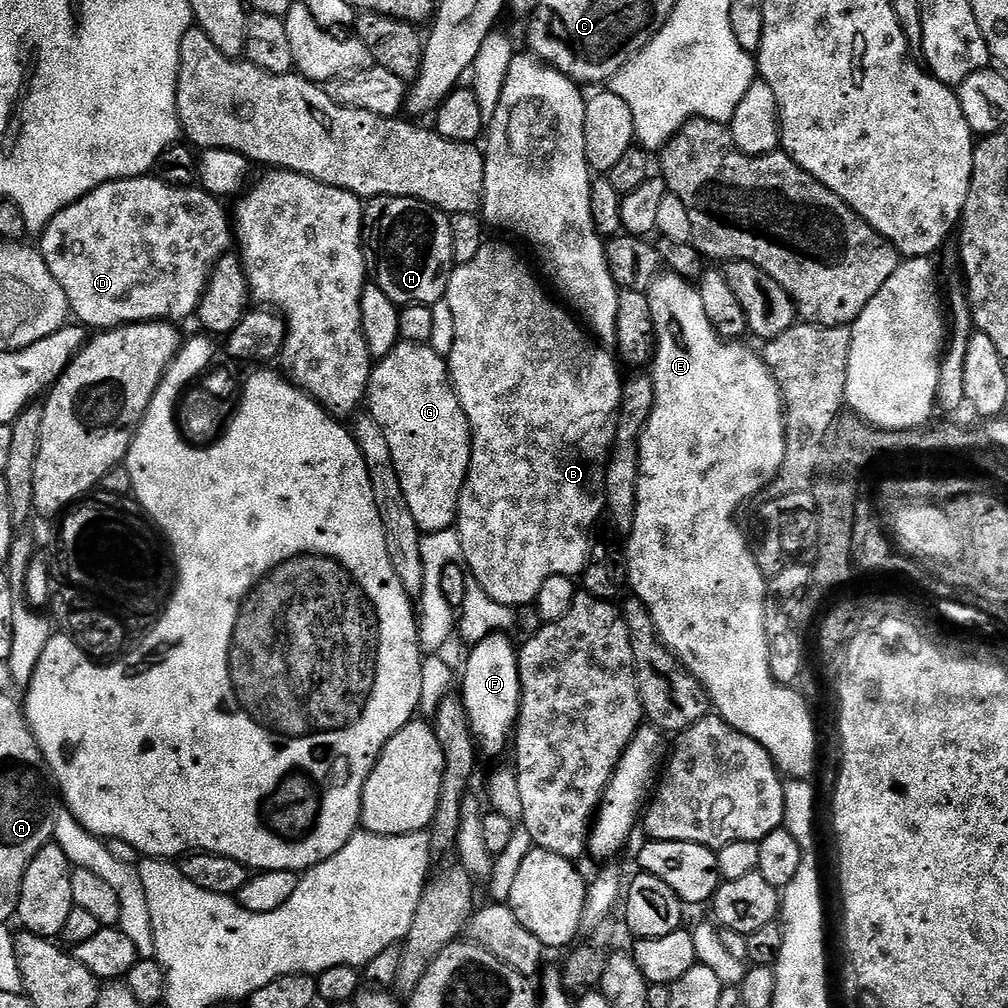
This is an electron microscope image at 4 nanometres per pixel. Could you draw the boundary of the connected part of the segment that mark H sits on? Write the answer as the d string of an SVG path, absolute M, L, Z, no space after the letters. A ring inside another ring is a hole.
M374 196L364 204L364 227L367 251L376 259L374 283L397 306L431 306L444 299L446 277L453 267L450 222L445 213L415 196Z

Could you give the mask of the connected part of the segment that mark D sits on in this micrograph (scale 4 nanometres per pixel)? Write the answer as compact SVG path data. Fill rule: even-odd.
M155 175L135 176L125 180L111 180L78 198L70 206L66 206L39 233L38 251L46 262L50 274L54 274L54 282L62 286L62 290L68 299L68 311L85 329L107 330L109 328L121 328L123 324L141 324L147 320L166 320L169 322L181 322L189 316L195 317L196 308L200 304L200 298L204 293L204 287L208 284L208 275L212 272L213 265L218 258L229 255L234 244L234 224L230 219L230 212L223 208L221 201L199 186L179 188L170 186L166 182L156 179Z

